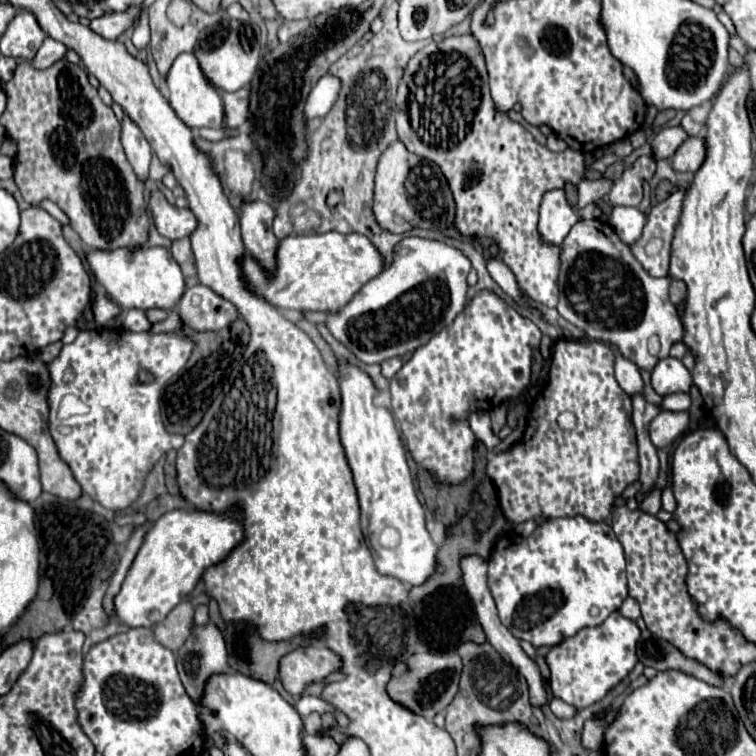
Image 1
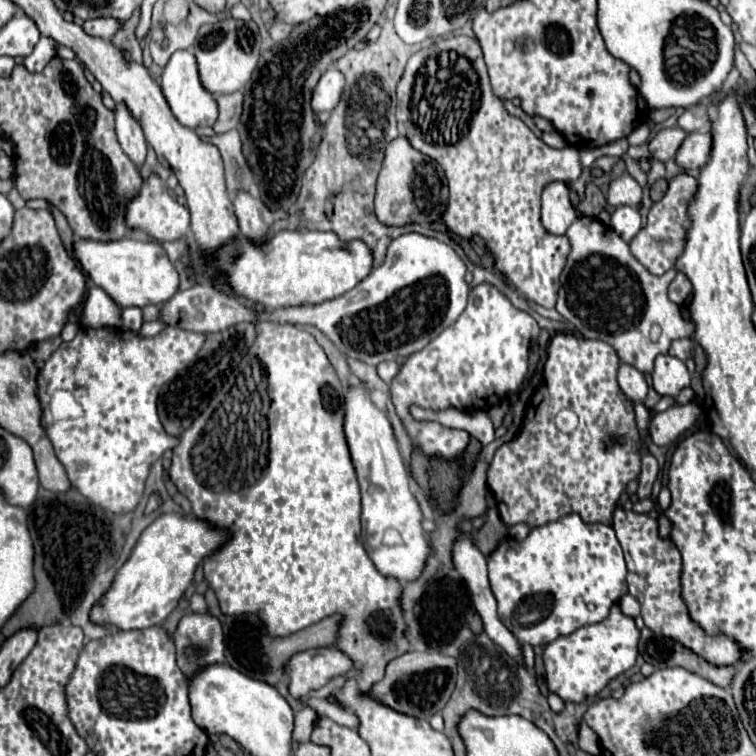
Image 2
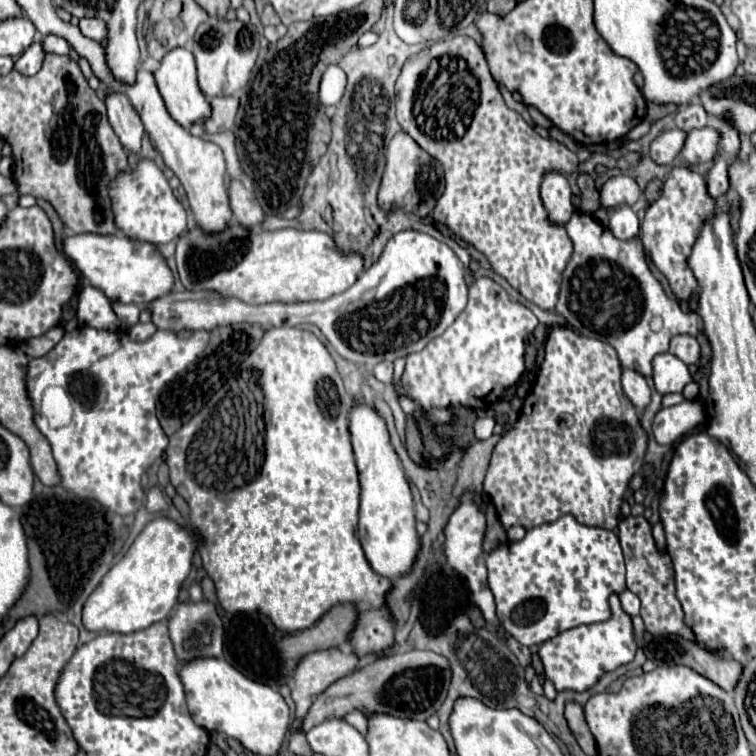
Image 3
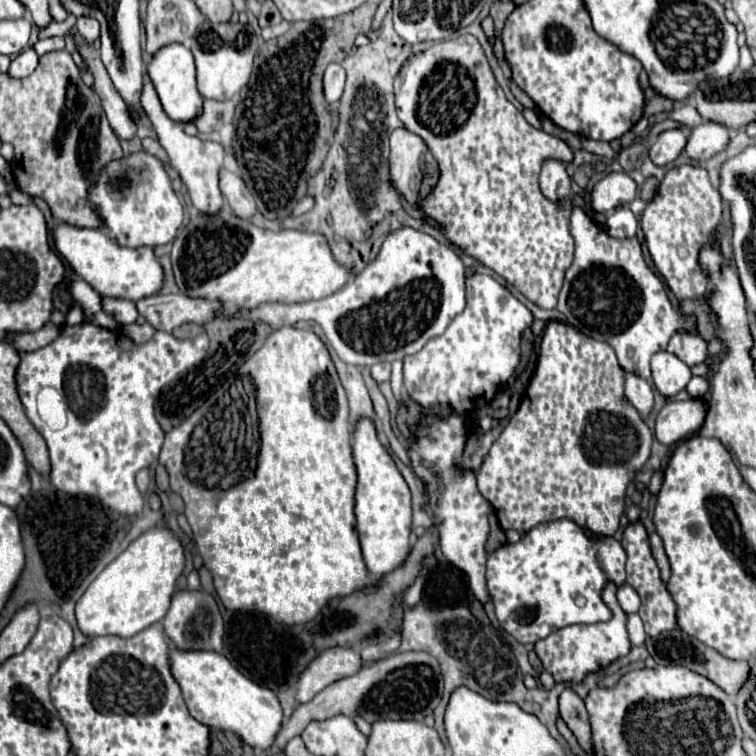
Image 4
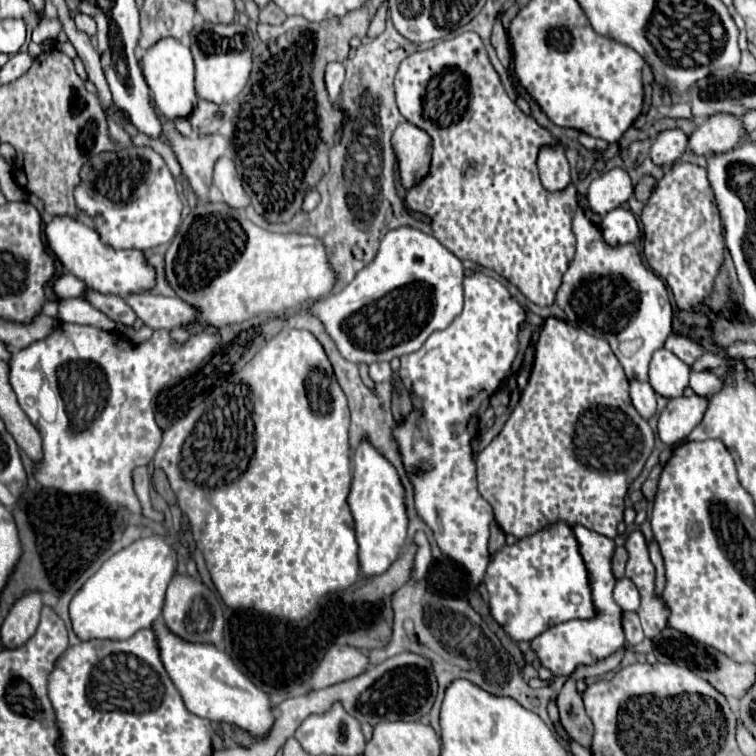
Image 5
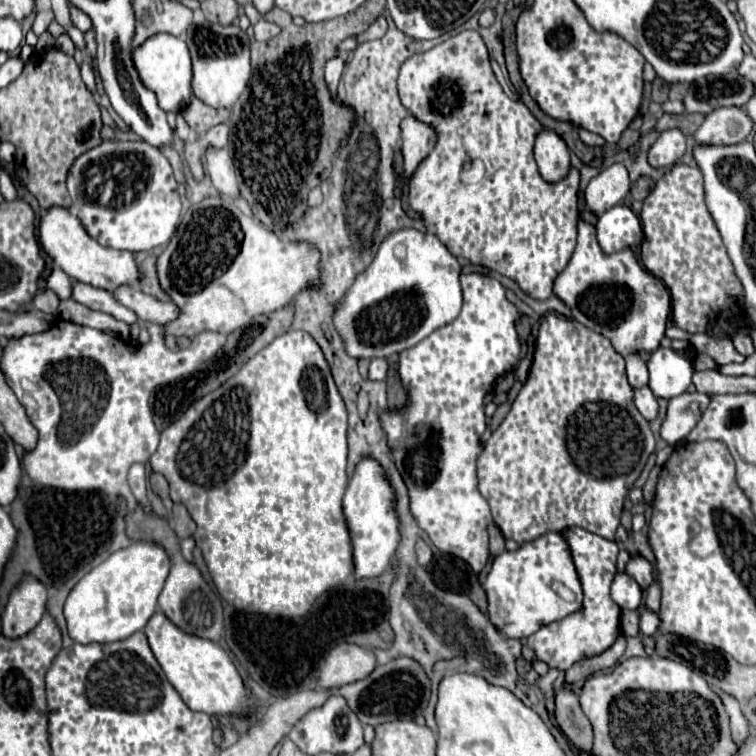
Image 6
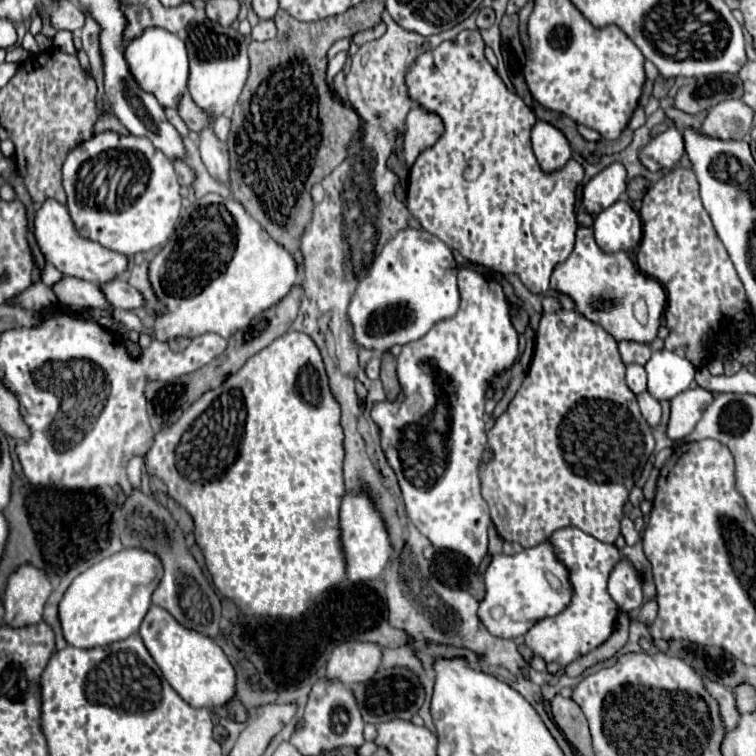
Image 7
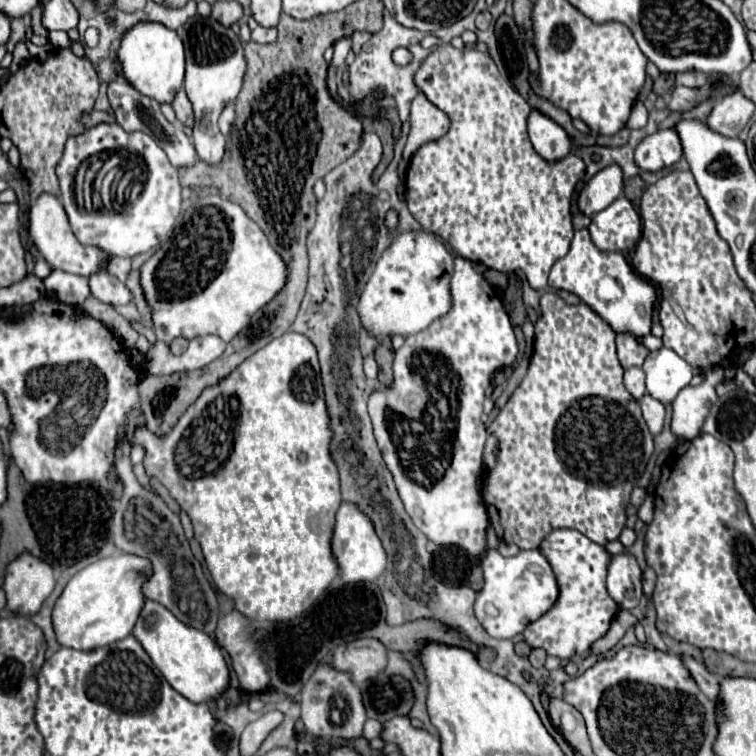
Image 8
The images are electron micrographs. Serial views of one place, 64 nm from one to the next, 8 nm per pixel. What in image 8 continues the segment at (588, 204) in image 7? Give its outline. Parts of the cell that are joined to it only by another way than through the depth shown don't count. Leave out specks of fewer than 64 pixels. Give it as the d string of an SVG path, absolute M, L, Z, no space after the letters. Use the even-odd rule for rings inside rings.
M612 164L592 176L578 194L578 208L582 214L590 216L610 206L622 194L622 170L620 166Z

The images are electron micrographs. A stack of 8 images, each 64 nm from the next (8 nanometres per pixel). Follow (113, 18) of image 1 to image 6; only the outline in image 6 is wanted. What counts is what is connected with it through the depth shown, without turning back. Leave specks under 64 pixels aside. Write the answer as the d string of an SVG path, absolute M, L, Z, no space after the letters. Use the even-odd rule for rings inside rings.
M70 4L70 20L72 20L72 24L74 24L78 30L82 30L82 32L86 32L86 30L92 28L92 20L90 20L84 12L80 12L78 8L74 8L72 4Z

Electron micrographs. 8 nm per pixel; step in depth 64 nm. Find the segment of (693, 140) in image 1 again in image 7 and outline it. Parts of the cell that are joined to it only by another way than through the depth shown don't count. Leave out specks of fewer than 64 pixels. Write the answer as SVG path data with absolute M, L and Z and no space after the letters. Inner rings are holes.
M724 100L708 110L702 132L720 140L740 140L752 128L754 110L742 100Z

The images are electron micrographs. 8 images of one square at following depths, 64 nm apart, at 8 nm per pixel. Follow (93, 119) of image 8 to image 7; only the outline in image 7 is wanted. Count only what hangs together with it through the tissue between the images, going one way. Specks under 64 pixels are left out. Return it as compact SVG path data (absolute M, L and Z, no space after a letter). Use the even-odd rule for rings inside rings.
M98 114L98 120L96 120L96 132L102 132L102 130L114 130L114 132L120 132L120 134L128 134L128 130L124 130L124 126L118 122L118 118L114 114Z

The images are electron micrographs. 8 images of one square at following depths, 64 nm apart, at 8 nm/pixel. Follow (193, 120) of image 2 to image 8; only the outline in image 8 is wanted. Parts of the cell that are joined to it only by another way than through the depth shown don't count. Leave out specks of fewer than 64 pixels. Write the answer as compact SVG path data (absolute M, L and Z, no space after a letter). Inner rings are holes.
M140 22L132 26L120 40L116 58L122 66L122 76L140 94L158 102L172 102L174 94L184 84L184 46L178 34L160 22Z

